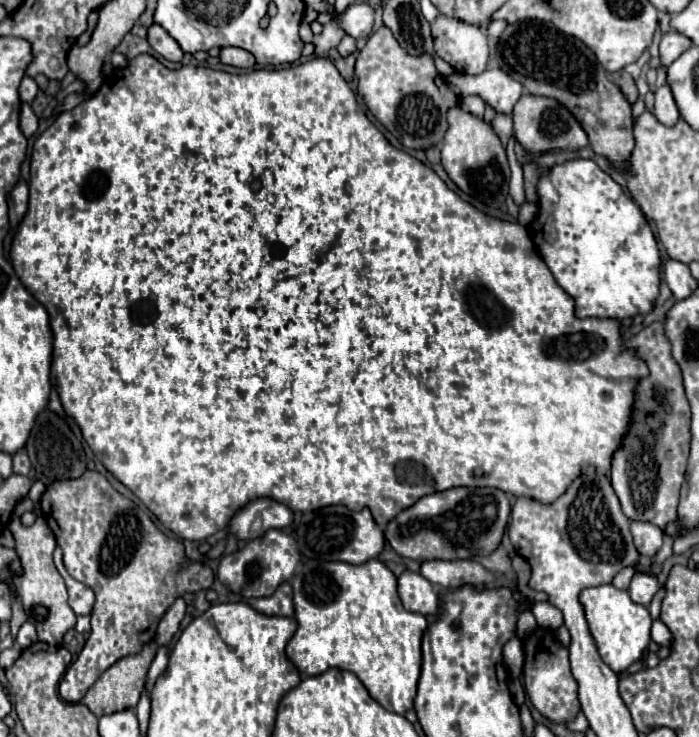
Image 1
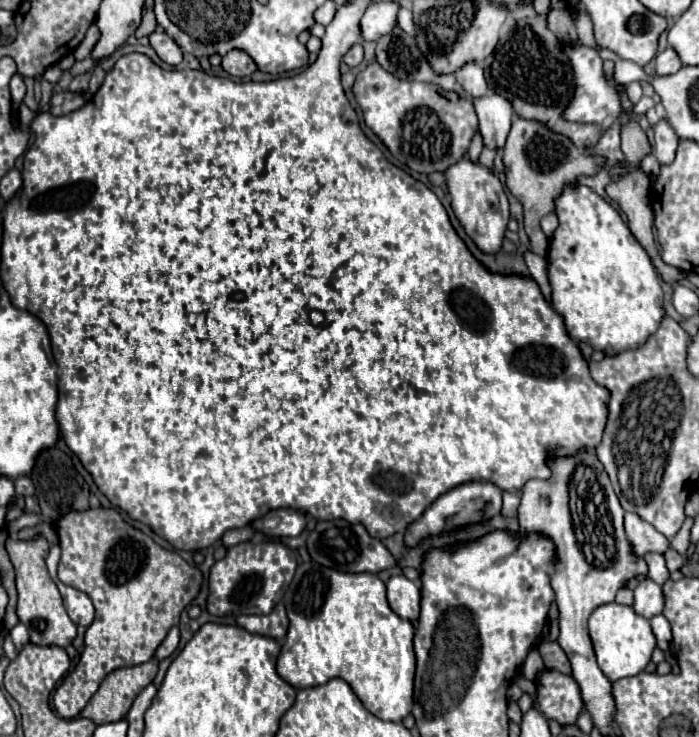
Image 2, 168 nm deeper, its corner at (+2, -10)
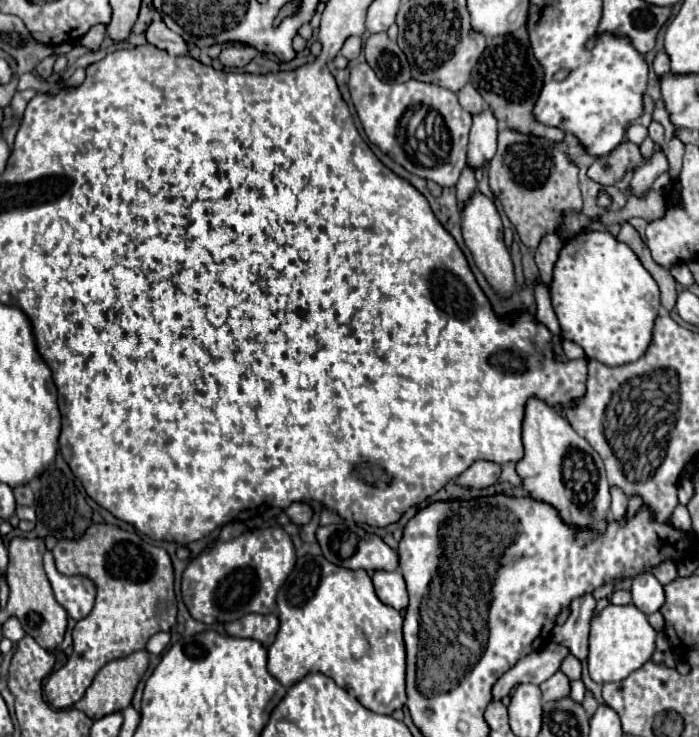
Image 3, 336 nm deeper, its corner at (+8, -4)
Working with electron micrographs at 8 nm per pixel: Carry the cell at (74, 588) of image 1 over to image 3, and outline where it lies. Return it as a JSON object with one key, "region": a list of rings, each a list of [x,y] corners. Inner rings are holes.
{"region":[[[50,550],[44,554],[44,570],[48,574],[58,604],[74,620],[82,620],[84,616],[88,616],[94,606],[94,594],[96,594],[92,582],[84,576],[62,576],[54,566]]]}

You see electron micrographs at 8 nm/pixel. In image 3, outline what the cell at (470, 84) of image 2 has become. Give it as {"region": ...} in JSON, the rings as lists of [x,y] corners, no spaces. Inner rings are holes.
{"region":[[[470,82],[458,90],[458,102],[472,114],[484,110],[484,106],[486,106],[484,98],[478,94],[478,90]]]}

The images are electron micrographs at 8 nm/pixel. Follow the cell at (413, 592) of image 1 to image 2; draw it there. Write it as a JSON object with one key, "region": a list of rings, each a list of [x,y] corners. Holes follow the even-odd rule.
{"region":[[[398,574],[386,582],[388,604],[404,620],[416,622],[420,616],[420,588],[406,576]]]}

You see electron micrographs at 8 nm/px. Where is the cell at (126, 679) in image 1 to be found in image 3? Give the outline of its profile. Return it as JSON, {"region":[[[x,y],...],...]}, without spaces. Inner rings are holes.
{"region":[[[140,650],[140,652],[130,654],[130,656],[126,656],[126,658],[108,662],[108,664],[96,674],[92,686],[86,690],[86,694],[82,696],[82,700],[74,704],[74,708],[82,710],[82,712],[84,712],[88,718],[92,718],[92,720],[98,720],[98,718],[102,718],[102,716],[106,716],[106,714],[124,710],[124,708],[132,702],[134,690],[136,690],[138,682],[142,680],[142,676],[146,674],[146,668],[148,668],[148,654],[146,654],[146,650]]]}

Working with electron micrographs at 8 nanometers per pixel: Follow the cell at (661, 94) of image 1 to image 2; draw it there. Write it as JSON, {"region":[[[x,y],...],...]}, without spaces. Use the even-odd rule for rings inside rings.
{"region":[[[658,122],[654,126],[654,136],[656,136],[654,156],[658,158],[658,162],[662,166],[672,164],[674,156],[676,156],[676,148],[678,148],[678,136],[674,134],[672,126],[668,122]]]}

